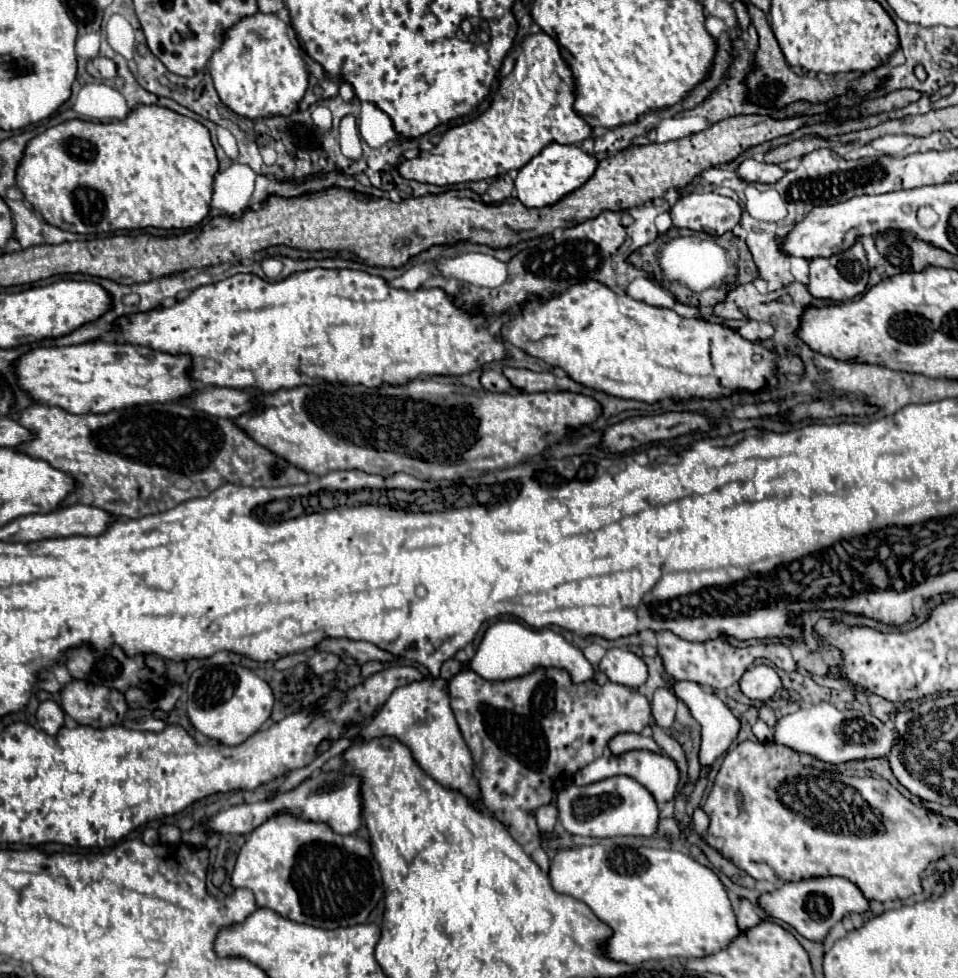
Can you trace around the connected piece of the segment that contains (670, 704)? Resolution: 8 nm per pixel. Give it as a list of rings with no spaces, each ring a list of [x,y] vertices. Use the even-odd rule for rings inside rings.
[[[659,688],[653,696],[651,702],[651,716],[657,726],[669,728],[675,720],[675,708],[677,708],[677,698],[671,688]]]

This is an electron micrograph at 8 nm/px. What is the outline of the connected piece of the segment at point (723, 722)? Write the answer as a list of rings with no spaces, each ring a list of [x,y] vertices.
[[[677,682],[677,684],[673,684],[673,690],[677,692],[677,698],[681,702],[685,702],[691,716],[699,722],[699,726],[701,726],[699,762],[701,762],[701,766],[711,766],[721,754],[725,754],[729,750],[729,746],[737,738],[739,720],[731,714],[731,710],[725,706],[725,702],[721,702],[713,692],[705,692],[697,682]]]

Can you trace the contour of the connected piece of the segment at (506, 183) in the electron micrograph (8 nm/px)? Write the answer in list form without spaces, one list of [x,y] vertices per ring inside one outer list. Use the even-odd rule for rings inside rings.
[[[501,174],[499,178],[495,178],[495,182],[489,186],[489,190],[483,194],[483,202],[499,204],[499,202],[511,198],[511,194],[513,194],[513,180],[509,174]]]

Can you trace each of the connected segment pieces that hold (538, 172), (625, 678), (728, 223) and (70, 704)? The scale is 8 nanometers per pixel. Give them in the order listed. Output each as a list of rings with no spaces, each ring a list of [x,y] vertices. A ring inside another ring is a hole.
[[[549,144],[519,170],[515,178],[515,192],[521,204],[525,204],[527,208],[545,208],[549,204],[557,204],[557,200],[563,200],[565,196],[581,188],[581,184],[585,184],[585,180],[589,180],[595,170],[597,160],[585,154],[579,146]]]
[[[611,648],[603,656],[599,670],[607,674],[607,678],[615,684],[623,684],[629,688],[639,688],[647,680],[645,662],[629,650]]]
[[[689,192],[671,208],[673,226],[721,236],[741,220],[741,206],[717,192]]]
[[[73,680],[61,690],[61,706],[81,726],[107,728],[123,720],[129,710],[125,696],[119,690]]]

